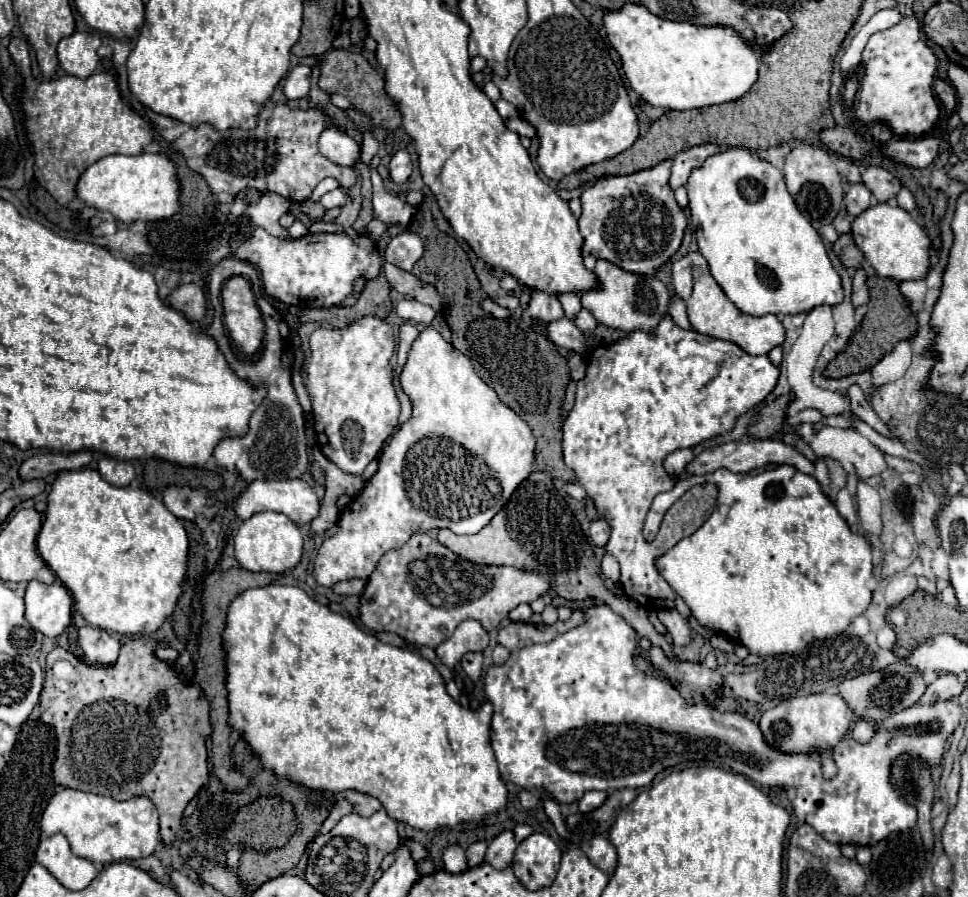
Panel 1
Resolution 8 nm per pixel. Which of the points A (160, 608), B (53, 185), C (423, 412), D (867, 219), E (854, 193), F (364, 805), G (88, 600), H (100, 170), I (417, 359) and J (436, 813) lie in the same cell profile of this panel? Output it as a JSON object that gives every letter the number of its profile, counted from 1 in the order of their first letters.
{"A":1,"B":2,"C":3,"D":4,"E":5,"F":6,"G":1,"H":7,"I":3,"J":8}

